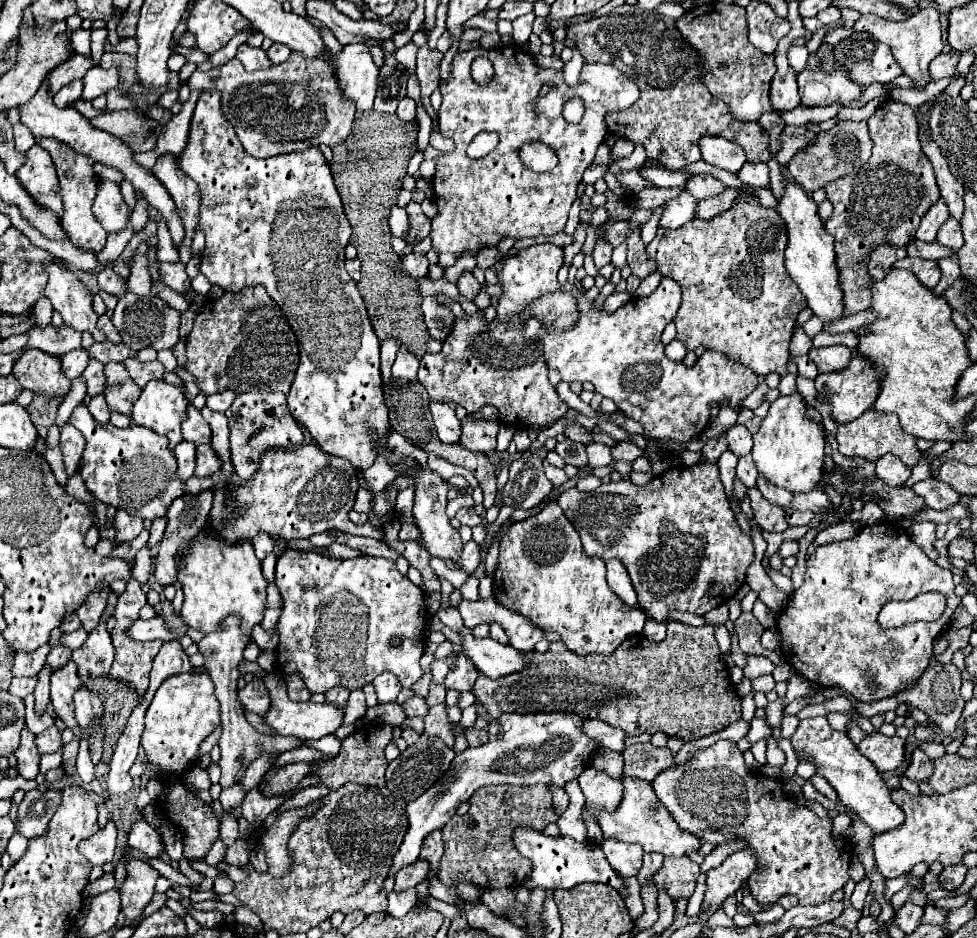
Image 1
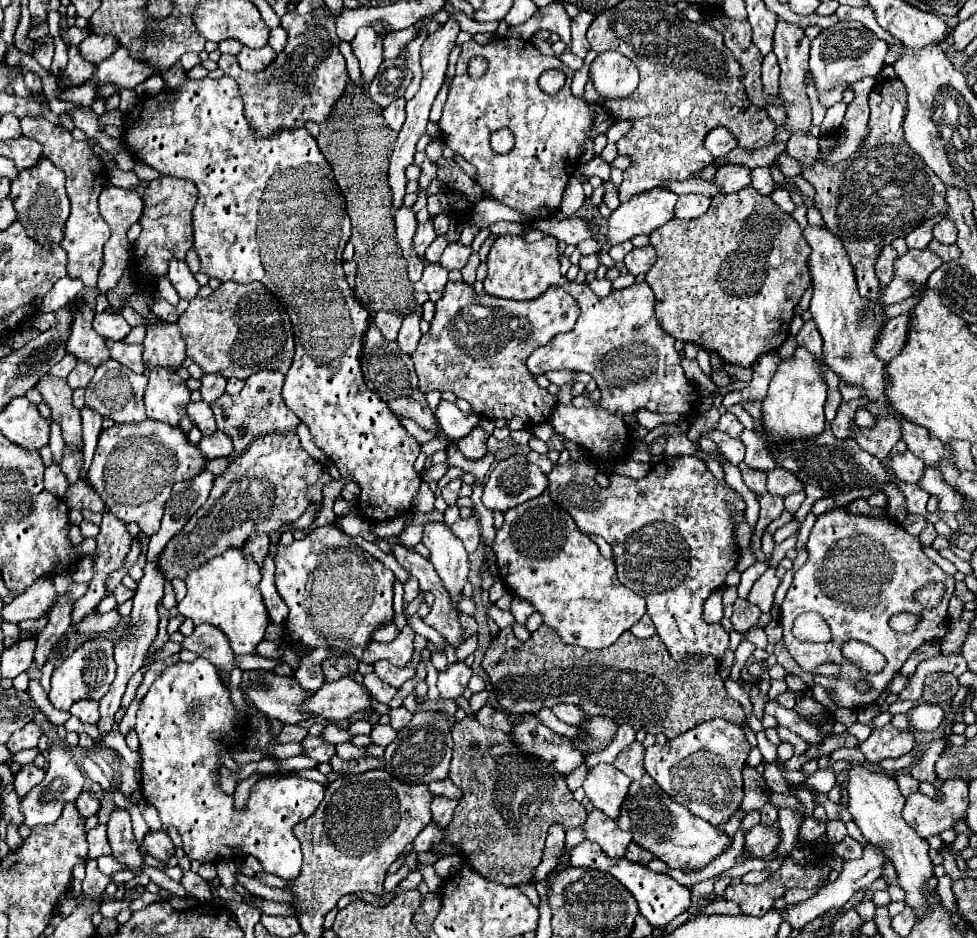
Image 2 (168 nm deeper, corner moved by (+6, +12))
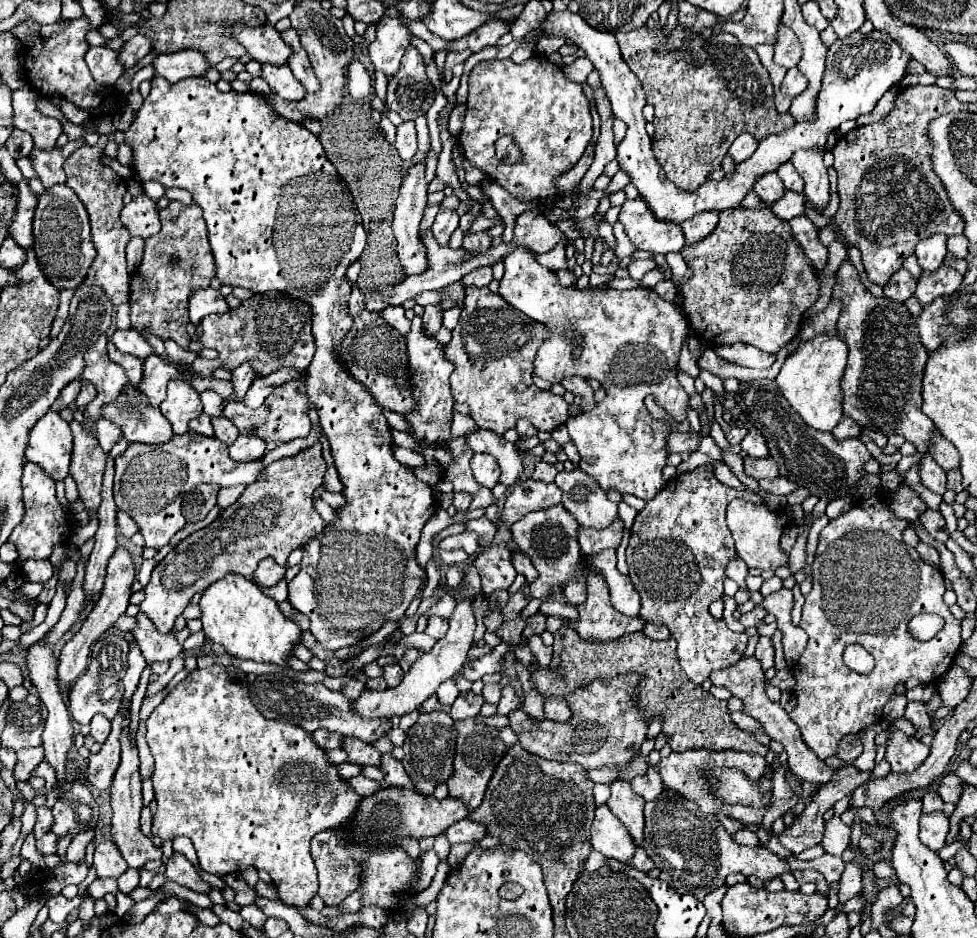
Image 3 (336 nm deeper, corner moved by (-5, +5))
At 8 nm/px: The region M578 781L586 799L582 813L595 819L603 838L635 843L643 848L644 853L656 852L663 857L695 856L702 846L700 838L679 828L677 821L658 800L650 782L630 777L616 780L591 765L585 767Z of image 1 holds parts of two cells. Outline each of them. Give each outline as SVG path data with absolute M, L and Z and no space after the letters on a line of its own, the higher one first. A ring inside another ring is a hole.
M587 765L579 775L579 785L586 799L586 805L600 807L605 811L617 809L623 796L622 780L616 780L599 770Z
M623 777L622 786L623 796L617 809L605 811L600 807L585 805L582 810L583 814L595 819L601 827L603 838L635 843L643 848L644 853L656 852L663 857L695 856L698 848L702 846L701 839L679 828L677 821L658 800L650 782Z

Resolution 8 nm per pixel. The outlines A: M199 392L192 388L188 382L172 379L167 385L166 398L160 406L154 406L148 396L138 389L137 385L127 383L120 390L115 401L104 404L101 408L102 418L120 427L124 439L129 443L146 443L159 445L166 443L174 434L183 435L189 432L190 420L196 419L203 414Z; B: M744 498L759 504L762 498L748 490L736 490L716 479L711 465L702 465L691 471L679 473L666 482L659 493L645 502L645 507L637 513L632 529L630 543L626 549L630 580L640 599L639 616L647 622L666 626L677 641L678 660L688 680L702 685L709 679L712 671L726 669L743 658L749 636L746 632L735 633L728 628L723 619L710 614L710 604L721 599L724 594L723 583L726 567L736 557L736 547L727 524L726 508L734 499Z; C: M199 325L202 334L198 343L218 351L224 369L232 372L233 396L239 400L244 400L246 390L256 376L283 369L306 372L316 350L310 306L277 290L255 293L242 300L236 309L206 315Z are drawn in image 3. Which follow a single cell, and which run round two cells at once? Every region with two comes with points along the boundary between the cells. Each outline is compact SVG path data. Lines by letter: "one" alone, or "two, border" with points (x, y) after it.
A: two, border (159, 406), (159, 411), (169, 422), (174, 433)
B: one
C: two, border (231, 371), (242, 362), (247, 362), (250, 369), (257, 375)

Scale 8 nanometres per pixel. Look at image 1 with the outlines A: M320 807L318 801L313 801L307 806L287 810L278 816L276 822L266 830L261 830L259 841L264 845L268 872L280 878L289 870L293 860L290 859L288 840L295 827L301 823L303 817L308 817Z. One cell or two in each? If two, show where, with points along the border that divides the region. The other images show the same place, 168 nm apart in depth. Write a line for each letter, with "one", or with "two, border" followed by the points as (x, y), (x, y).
A: one

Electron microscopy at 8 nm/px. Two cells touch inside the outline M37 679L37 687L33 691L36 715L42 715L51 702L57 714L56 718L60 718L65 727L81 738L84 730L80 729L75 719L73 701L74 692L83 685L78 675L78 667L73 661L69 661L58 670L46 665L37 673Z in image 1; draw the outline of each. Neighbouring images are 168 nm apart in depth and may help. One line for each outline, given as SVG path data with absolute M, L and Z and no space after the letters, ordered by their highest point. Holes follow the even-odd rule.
M69 661L62 668L53 669L50 677L50 702L53 704L56 718L62 720L65 727L70 728L79 738L84 734L74 715L74 692L83 685L78 675L78 667Z
M46 665L41 669L41 672L37 673L37 687L33 691L33 697L35 698L34 712L36 715L42 715L47 705L50 702L50 677L53 669Z

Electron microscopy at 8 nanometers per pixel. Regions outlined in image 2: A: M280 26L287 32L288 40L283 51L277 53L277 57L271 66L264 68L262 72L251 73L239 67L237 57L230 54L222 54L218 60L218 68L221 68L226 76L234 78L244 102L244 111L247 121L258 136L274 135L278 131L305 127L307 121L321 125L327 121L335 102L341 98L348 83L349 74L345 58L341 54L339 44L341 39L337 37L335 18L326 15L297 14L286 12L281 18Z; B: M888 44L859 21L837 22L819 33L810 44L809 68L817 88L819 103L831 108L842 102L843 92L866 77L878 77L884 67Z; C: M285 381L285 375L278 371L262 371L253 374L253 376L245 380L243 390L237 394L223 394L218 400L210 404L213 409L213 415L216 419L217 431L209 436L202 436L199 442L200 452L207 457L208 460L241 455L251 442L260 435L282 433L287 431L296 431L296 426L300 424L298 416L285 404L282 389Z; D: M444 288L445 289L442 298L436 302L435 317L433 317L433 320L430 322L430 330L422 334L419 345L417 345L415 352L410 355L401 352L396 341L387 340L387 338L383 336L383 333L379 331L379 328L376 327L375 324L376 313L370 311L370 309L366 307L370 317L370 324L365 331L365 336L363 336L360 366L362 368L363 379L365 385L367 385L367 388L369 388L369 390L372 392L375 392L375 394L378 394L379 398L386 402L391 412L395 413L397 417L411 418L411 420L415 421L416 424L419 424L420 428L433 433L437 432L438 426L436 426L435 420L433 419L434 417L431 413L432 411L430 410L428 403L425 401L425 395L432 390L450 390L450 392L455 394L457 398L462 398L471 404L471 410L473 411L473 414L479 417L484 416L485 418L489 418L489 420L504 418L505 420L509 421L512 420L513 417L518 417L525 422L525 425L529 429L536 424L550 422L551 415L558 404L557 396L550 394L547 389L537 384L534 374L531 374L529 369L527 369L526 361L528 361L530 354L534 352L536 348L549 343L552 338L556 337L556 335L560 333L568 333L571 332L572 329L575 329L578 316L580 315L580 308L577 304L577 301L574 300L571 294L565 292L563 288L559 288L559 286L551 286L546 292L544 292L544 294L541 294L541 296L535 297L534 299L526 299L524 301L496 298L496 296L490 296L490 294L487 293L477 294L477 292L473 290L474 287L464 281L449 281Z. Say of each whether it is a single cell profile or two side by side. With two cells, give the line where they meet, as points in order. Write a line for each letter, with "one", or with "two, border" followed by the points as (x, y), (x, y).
A: one
B: two, border (848, 86), (846, 84), (836, 85), (827, 91), (818, 93)
C: two, border (217, 429), (230, 437), (235, 453)
D: two, border (410, 355), (418, 387), (425, 394)

